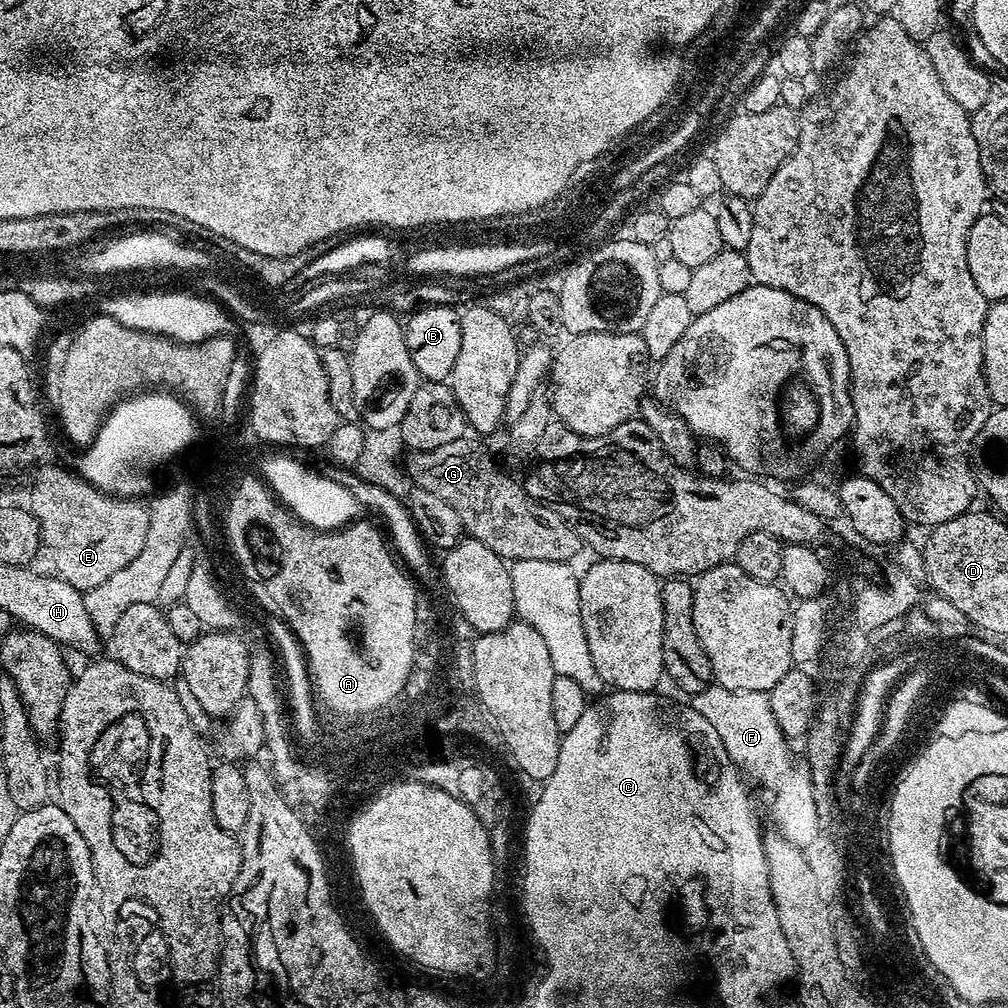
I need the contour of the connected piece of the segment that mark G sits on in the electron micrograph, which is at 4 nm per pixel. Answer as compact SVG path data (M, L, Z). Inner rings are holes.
M471 438L455 440L446 446L438 446L438 450L415 453L411 458L412 465L408 464L406 468L411 483L417 488L430 490L430 494L438 494L438 498L446 498L446 502L458 510L465 533L490 546L490 550L505 562L568 562L582 548L581 538L568 525L568 520L529 496L523 483L507 476L492 461L491 454L480 448L478 441Z

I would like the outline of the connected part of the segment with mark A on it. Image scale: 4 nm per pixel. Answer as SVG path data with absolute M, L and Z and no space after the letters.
M252 475L249 479L243 478L243 481L244 484L241 485L240 491L236 493L236 498L232 502L232 510L229 513L229 531L232 534L233 544L236 545L237 555L240 556L240 560L243 560L244 568L247 568L248 576L252 579L252 587L256 589L256 595L260 596L260 600L269 608L276 609L276 613L280 615L281 619L289 623L292 630L298 631L300 636L304 636L308 648L307 656L310 658L308 669L316 672L316 684L320 684L320 694L317 697L319 703L321 705L324 703L328 712L338 712L340 714L358 714L364 712L365 709L376 707L377 704L383 704L384 700L400 688L401 680L404 680L405 672L408 672L409 660L411 660L412 590L403 578L404 570L398 563L393 549L386 543L382 532L382 537L380 537L379 530L370 524L352 522L335 531L319 531L309 527L303 521L297 519L276 498L272 489L263 479Z

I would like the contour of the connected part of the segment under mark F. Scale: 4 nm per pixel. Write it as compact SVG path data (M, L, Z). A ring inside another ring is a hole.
M713 683L706 690L695 693L691 697L690 706L698 710L698 714L710 722L710 726L714 726L733 765L741 773L752 772L750 776L753 781L768 785L771 789L771 793L776 796L775 820L783 827L784 834L787 833L792 840L803 840L804 836L808 836L813 824L812 800L807 795L808 782L803 777L795 780L792 776L791 761L780 740L780 727L770 710L768 693L735 692ZM784 792L788 792L789 796L785 796Z

